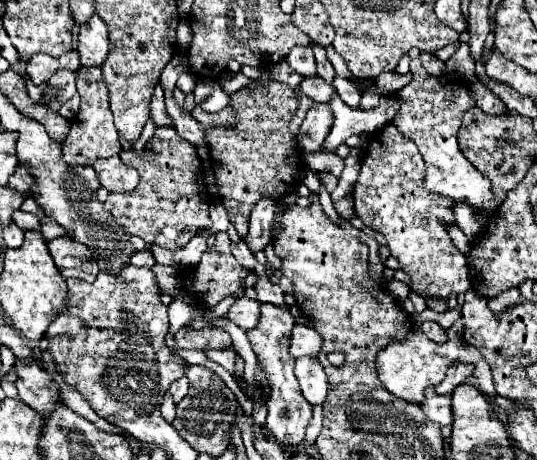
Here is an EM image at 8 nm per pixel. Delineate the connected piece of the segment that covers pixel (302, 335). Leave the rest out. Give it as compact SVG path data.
M295 325L291 333L291 343L289 343L289 353L297 359L301 355L311 355L317 357L321 349L321 337L317 331L313 331L307 325Z

